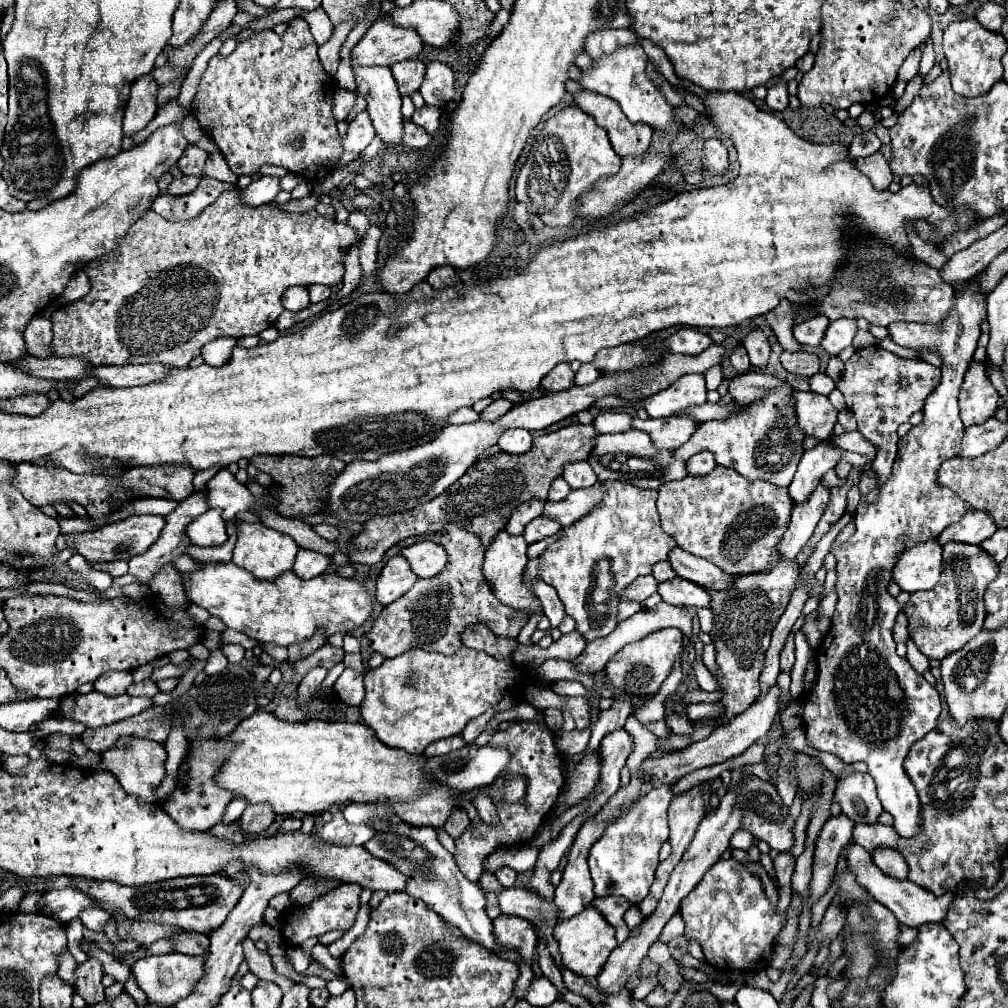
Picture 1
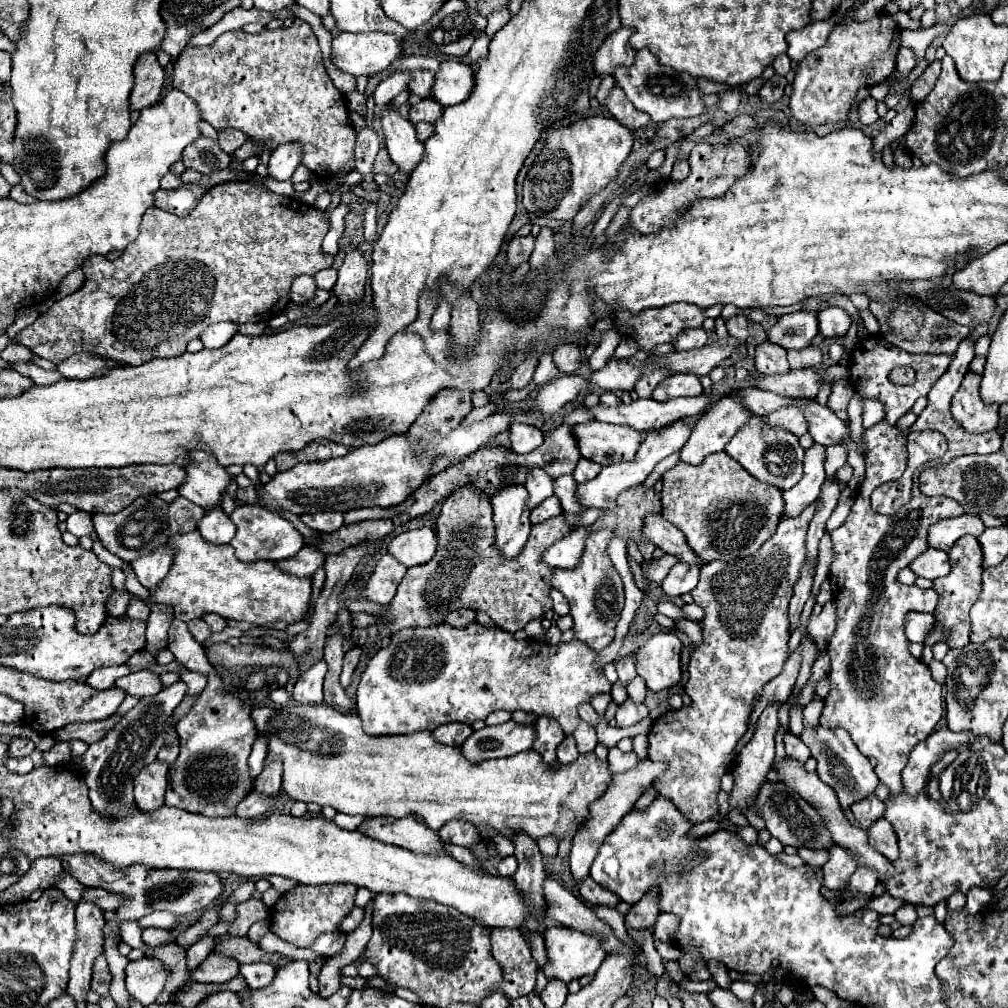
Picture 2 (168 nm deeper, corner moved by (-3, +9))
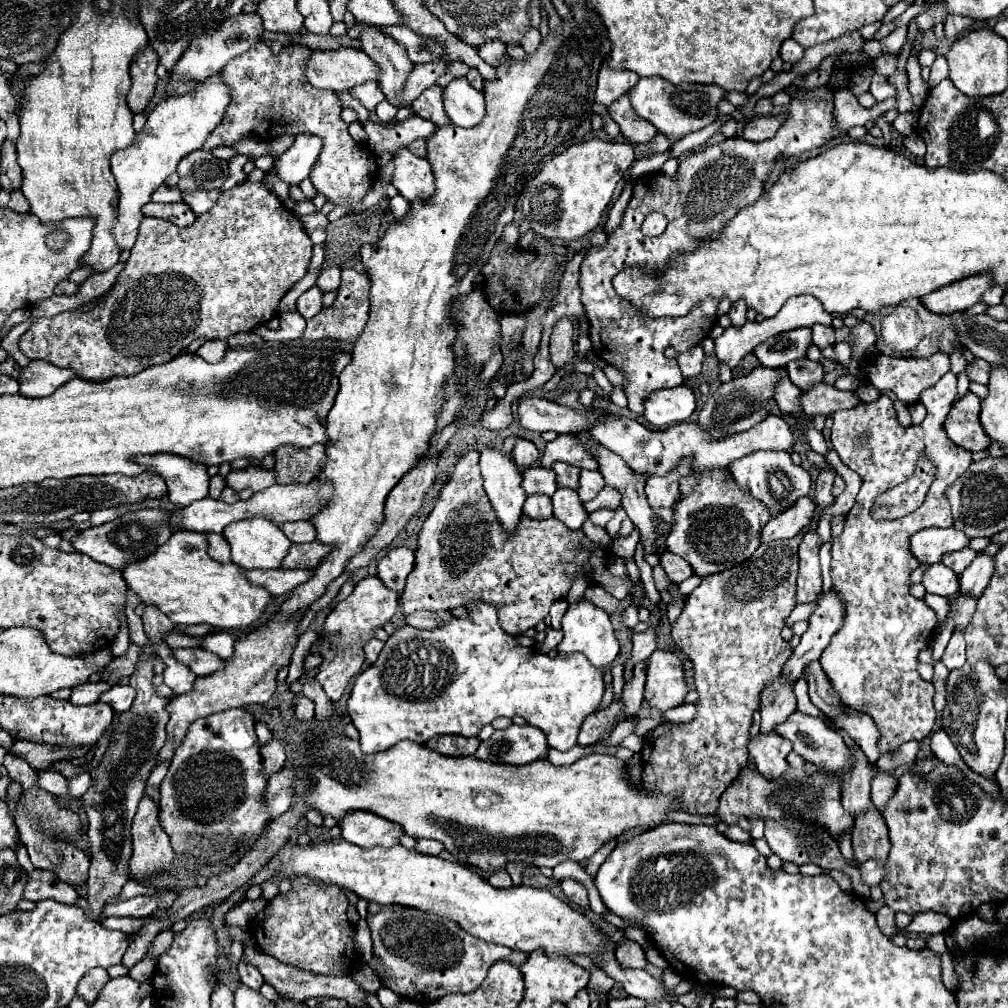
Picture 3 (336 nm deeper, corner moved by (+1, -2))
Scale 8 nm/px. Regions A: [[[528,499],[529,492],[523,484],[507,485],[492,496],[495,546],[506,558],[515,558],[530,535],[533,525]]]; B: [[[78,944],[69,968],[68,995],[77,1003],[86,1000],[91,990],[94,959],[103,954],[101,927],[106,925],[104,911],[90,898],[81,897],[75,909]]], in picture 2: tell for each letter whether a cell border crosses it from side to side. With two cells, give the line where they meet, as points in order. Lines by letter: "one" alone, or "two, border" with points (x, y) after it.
A: one
B: one

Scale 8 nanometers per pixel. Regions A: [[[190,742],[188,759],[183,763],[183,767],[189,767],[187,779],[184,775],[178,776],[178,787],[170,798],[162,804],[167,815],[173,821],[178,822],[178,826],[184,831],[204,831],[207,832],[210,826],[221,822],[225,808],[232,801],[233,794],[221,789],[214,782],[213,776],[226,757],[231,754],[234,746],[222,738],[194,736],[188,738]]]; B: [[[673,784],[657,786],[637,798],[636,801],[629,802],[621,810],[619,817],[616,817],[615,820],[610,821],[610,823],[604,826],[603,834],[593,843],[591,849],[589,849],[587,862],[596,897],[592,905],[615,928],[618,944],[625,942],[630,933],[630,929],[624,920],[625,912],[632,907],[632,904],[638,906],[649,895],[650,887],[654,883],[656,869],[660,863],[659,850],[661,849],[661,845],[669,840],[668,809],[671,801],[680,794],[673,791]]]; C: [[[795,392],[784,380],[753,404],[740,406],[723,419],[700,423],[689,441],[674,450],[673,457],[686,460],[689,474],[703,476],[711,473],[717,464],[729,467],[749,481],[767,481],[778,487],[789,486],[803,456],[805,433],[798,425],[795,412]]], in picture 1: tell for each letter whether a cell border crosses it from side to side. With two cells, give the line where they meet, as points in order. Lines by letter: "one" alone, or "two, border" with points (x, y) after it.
A: one
B: two, border (596, 898), (613, 894), (622, 895), (631, 904)
C: two, border (686, 460), (700, 450), (708, 450), (718, 463)

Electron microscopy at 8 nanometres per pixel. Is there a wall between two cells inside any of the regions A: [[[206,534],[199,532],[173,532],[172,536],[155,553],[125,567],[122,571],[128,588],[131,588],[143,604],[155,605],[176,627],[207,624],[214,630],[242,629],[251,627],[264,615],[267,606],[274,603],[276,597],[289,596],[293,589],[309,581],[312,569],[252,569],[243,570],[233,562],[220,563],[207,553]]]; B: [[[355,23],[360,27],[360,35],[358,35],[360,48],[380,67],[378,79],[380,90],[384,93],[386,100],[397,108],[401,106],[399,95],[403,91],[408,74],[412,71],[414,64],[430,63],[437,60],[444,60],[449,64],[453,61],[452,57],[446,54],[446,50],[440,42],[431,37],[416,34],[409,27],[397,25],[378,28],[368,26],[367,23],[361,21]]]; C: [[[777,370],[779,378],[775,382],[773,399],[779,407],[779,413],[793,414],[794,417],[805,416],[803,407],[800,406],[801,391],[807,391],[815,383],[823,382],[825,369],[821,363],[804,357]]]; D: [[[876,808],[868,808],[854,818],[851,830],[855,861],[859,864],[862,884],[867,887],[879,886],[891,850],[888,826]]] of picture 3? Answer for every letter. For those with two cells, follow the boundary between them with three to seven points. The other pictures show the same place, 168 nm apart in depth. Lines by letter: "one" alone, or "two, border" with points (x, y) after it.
A: two, border (243, 570), (243, 574), (250, 582), (263, 586), (275, 597)
B: two, border (382, 28), (385, 33), (404, 48), (407, 57), (413, 64)
C: two, border (785, 367), (790, 381), (801, 390)
D: two, border (859, 864), (869, 858), (874, 858), (884, 864)

